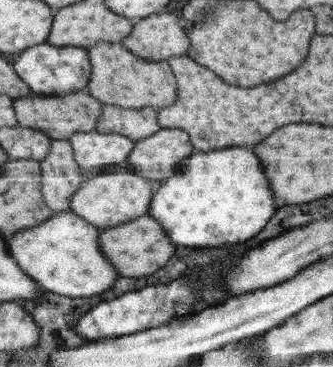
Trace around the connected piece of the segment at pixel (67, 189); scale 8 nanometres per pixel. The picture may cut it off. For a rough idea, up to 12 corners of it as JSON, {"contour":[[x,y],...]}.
{"contour":[[69,140],[41,160],[42,196],[68,212],[83,177]]}

